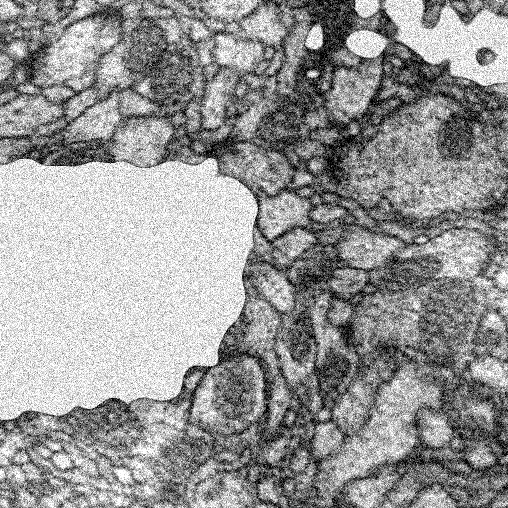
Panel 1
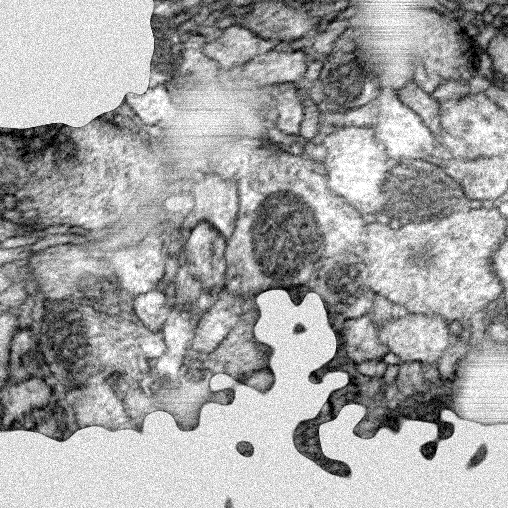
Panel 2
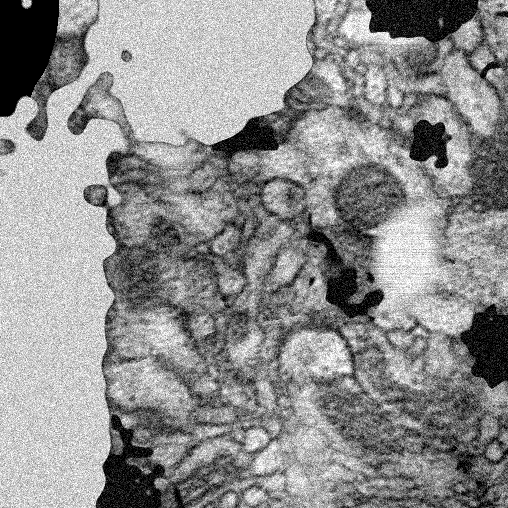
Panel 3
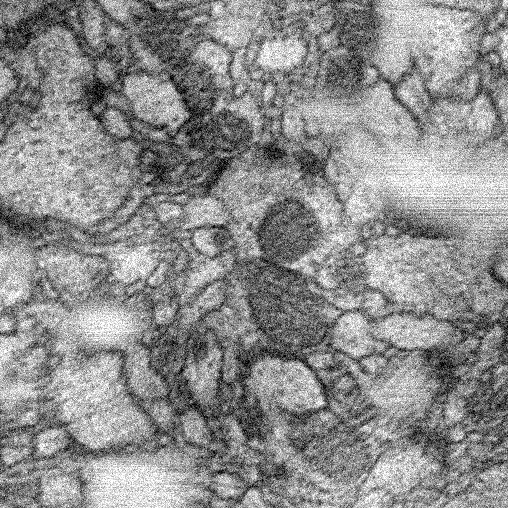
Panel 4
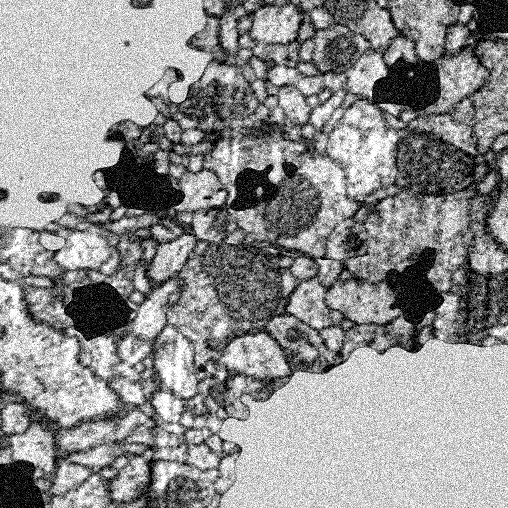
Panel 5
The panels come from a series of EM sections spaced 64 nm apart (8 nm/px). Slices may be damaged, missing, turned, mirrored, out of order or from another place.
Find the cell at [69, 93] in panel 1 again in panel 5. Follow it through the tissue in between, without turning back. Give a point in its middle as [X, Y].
[455, 38]

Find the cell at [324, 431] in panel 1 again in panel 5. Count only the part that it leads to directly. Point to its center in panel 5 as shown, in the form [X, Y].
[132, 395]

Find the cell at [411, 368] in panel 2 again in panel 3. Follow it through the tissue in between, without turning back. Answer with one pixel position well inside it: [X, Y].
[441, 360]

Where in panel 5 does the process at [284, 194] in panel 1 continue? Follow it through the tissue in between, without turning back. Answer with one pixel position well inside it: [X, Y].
[200, 191]

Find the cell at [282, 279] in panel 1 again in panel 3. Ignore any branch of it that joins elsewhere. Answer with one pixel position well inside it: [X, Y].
[289, 262]

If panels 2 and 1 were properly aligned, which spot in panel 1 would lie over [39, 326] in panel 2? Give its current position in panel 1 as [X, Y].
[478, 308]

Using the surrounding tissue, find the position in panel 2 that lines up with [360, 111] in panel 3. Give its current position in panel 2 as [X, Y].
[272, 140]

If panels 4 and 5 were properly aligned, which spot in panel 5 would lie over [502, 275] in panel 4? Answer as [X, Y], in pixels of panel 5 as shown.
[499, 234]

